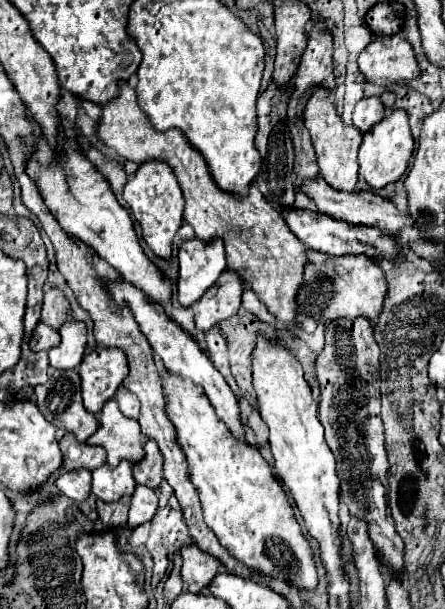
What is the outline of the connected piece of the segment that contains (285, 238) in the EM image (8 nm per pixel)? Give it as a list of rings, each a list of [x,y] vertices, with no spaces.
[[[124,84],[120,88],[120,96],[104,104],[102,110],[104,116],[98,126],[100,140],[106,146],[114,148],[126,160],[138,164],[148,160],[168,162],[178,176],[180,188],[184,192],[184,220],[194,228],[196,238],[202,242],[212,242],[214,238],[220,238],[226,248],[228,268],[238,272],[242,282],[254,290],[258,300],[266,304],[268,312],[276,320],[280,320],[282,324],[298,324],[296,296],[304,284],[308,248],[300,242],[300,238],[290,232],[286,220],[282,218],[282,212],[274,210],[274,206],[264,200],[256,184],[250,186],[246,198],[236,198],[234,194],[228,194],[214,186],[214,180],[200,152],[190,148],[188,140],[182,136],[180,130],[154,130],[150,126],[150,120],[138,106],[136,92],[128,84]]]

